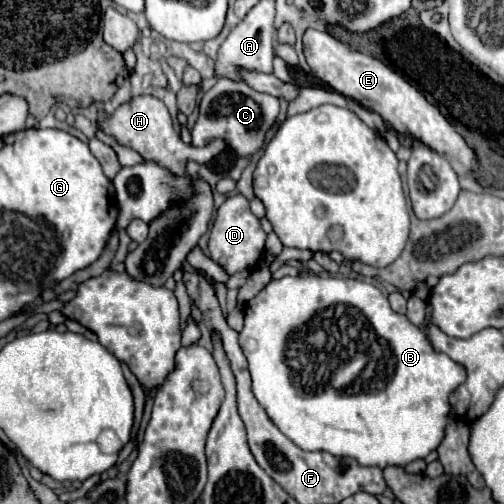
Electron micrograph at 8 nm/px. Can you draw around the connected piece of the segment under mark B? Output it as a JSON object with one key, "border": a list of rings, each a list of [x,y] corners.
{"border":[[[318,274],[310,276],[284,276],[272,280],[258,296],[246,302],[244,328],[240,332],[240,348],[248,360],[248,370],[252,374],[252,390],[260,406],[266,410],[268,418],[302,450],[320,450],[330,452],[336,458],[354,458],[360,466],[406,466],[412,460],[426,458],[438,444],[444,440],[446,424],[456,418],[454,408],[450,406],[450,394],[466,380],[464,366],[450,360],[444,352],[432,348],[424,328],[414,326],[404,314],[398,314],[390,308],[386,296],[368,282],[354,278],[322,278]]]}

